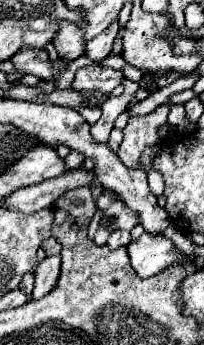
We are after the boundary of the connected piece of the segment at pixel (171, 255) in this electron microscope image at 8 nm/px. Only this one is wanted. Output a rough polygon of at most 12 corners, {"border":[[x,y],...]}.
{"border":[[149,233],[127,251],[139,277],[153,277],[183,257],[167,237]]}

